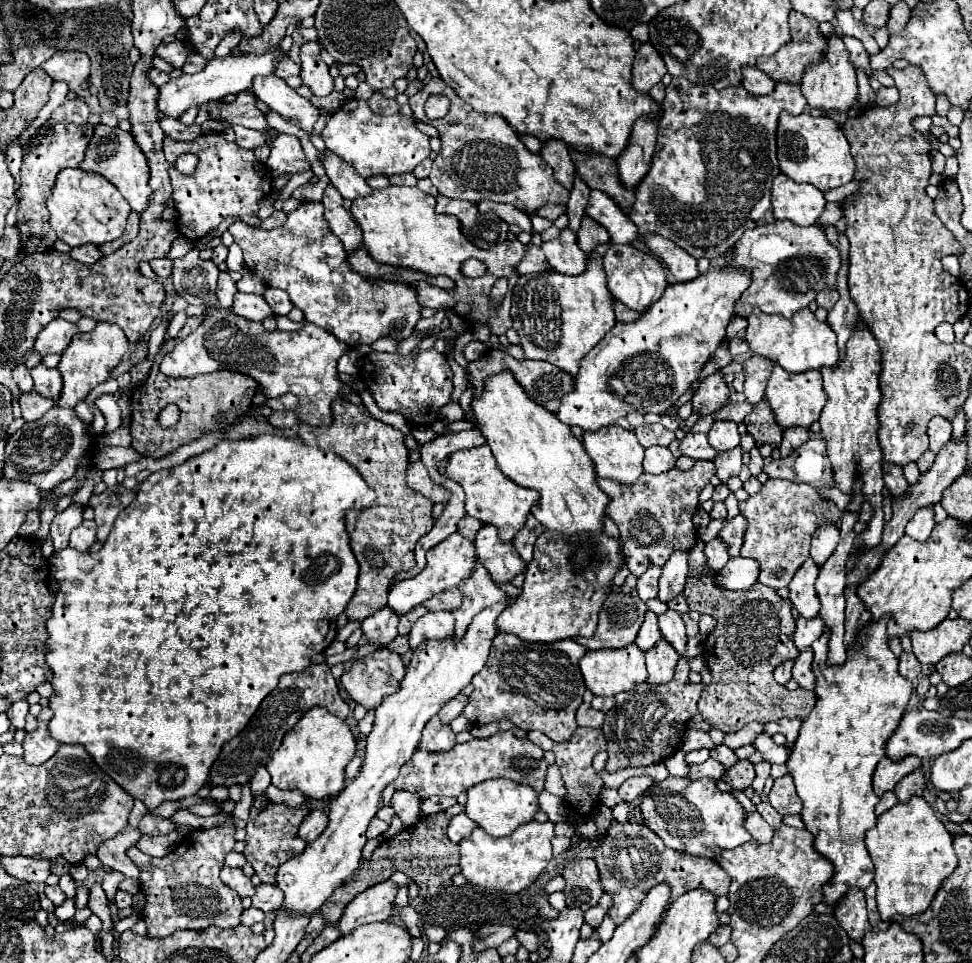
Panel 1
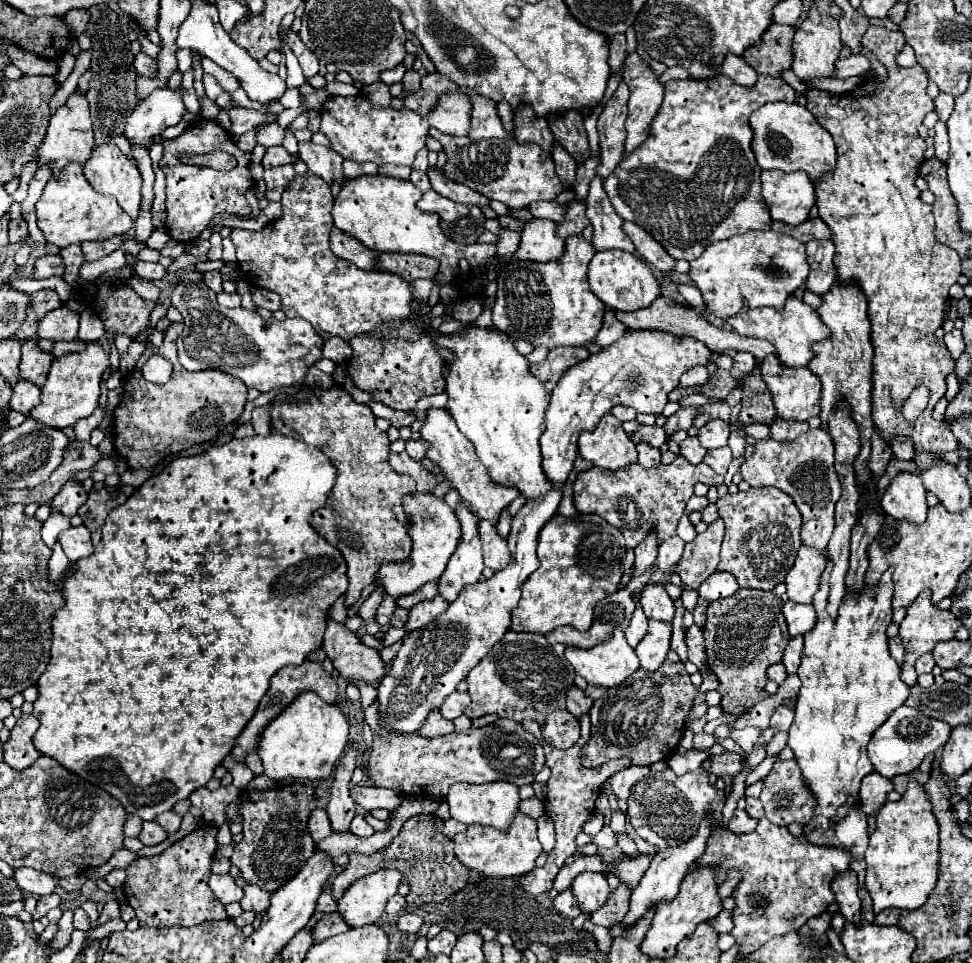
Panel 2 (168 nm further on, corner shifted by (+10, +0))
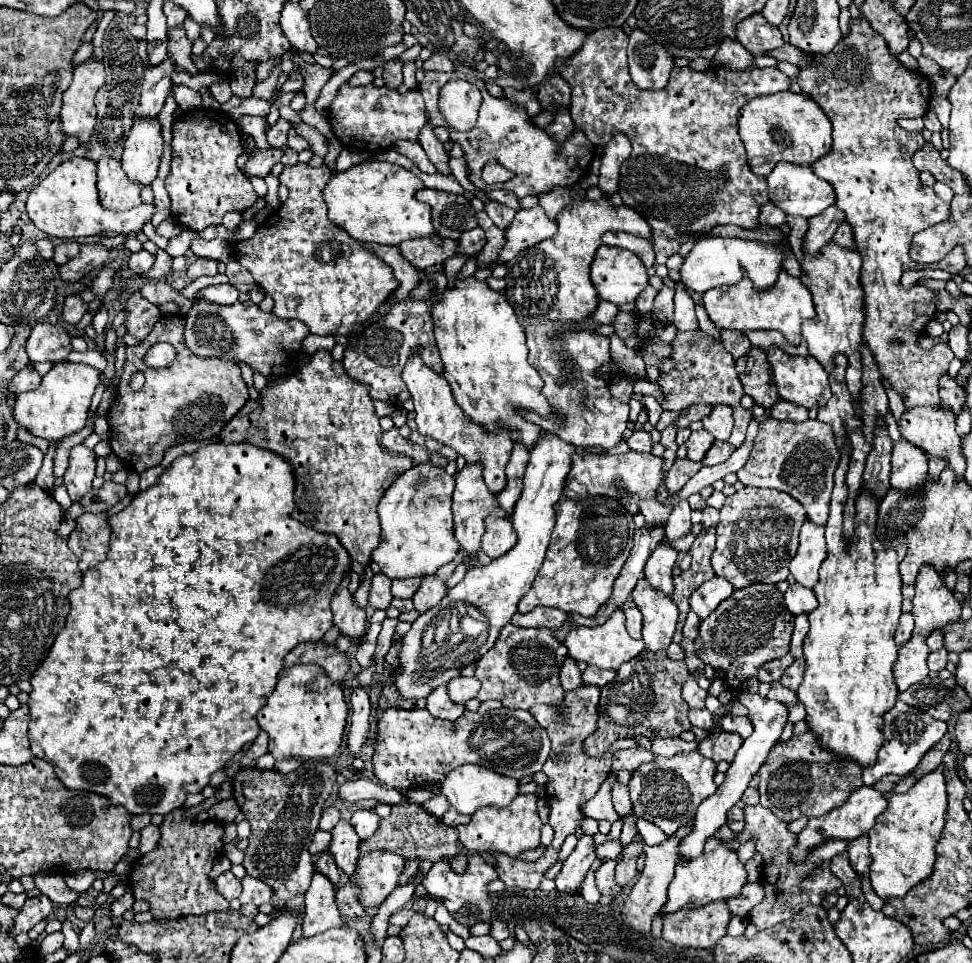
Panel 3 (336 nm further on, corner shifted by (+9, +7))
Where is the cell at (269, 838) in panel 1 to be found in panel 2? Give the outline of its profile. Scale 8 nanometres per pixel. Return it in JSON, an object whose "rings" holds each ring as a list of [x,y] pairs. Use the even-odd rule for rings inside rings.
{"rings":[[[295,782],[291,786],[275,786],[269,790],[243,790],[239,816],[243,818],[243,840],[235,844],[231,862],[241,870],[247,884],[255,884],[267,892],[289,882],[293,874],[309,860],[315,842],[307,830],[309,814],[317,808],[317,796],[311,782]]]}

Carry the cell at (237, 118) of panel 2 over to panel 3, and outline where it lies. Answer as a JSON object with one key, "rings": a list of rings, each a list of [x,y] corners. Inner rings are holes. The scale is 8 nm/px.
{"rings":[[[276,67],[272,73],[270,73],[270,77],[268,79],[264,79],[264,81],[260,81],[256,87],[254,87],[254,97],[256,99],[264,99],[264,101],[270,101],[272,99],[272,93],[274,93],[274,89],[276,89],[276,79],[278,79],[278,75],[280,75],[282,71],[280,71],[280,67]]]}

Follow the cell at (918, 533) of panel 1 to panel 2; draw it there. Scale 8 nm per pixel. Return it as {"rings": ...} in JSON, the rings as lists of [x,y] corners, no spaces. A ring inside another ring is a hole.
{"rings":[[[901,472],[887,486],[881,498],[881,506],[885,514],[889,514],[891,518],[897,520],[905,518],[915,524],[925,522],[927,500],[925,500],[925,486],[921,478],[909,472]]]}

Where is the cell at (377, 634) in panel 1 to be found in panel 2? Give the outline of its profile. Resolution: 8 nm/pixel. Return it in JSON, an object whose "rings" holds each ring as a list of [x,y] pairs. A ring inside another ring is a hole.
{"rings":[[[383,594],[383,600],[381,600],[381,604],[377,608],[377,616],[375,616],[381,626],[389,624],[389,620],[391,620],[391,616],[395,612],[395,606],[397,606],[395,598],[389,598],[389,594]]]}

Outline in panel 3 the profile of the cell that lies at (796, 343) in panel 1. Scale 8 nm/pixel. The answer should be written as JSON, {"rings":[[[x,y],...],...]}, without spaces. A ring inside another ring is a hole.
{"rings":[[[782,271],[782,275],[778,275],[778,283],[774,287],[770,287],[770,291],[762,291],[762,295],[758,295],[752,289],[750,279],[744,277],[736,285],[708,289],[704,293],[702,301],[704,301],[706,313],[710,315],[714,325],[720,327],[720,329],[738,329],[738,331],[746,331],[746,329],[776,329],[792,345],[800,345],[800,341],[802,341],[802,335],[800,335],[802,323],[816,317],[810,291],[802,285],[800,279],[788,275],[786,271]]]}

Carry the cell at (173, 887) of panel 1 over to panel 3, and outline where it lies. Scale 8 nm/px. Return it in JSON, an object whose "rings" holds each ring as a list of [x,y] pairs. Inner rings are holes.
{"rings":[[[184,809],[172,811],[164,823],[162,823],[162,839],[158,847],[146,855],[142,855],[130,869],[128,873],[128,887],[132,889],[136,899],[144,899],[150,905],[150,913],[154,919],[176,919],[182,915],[204,915],[210,911],[226,911],[228,901],[216,891],[214,881],[210,879],[210,869],[214,861],[222,853],[222,835],[224,835],[224,825],[218,821],[204,821],[204,823],[194,823],[192,819],[184,817]]]}

